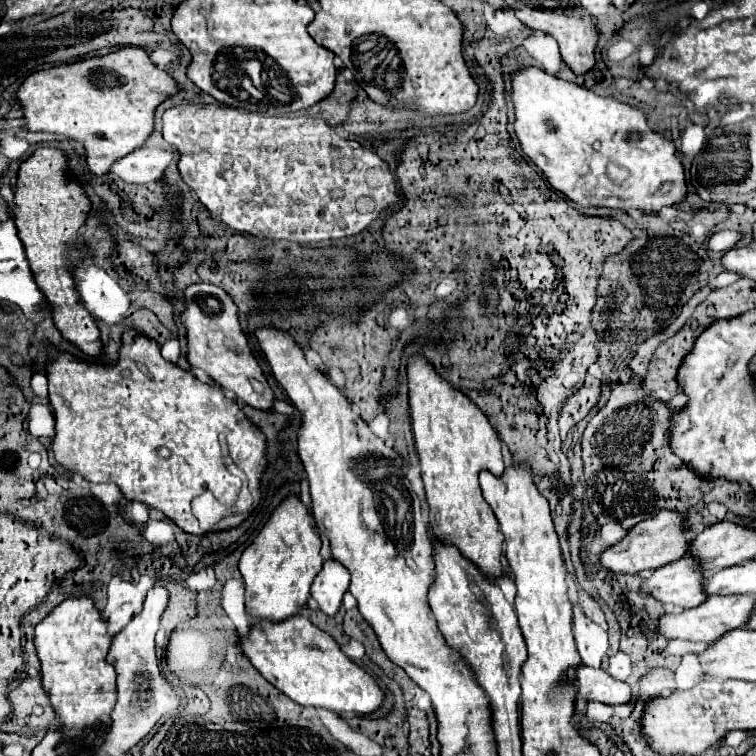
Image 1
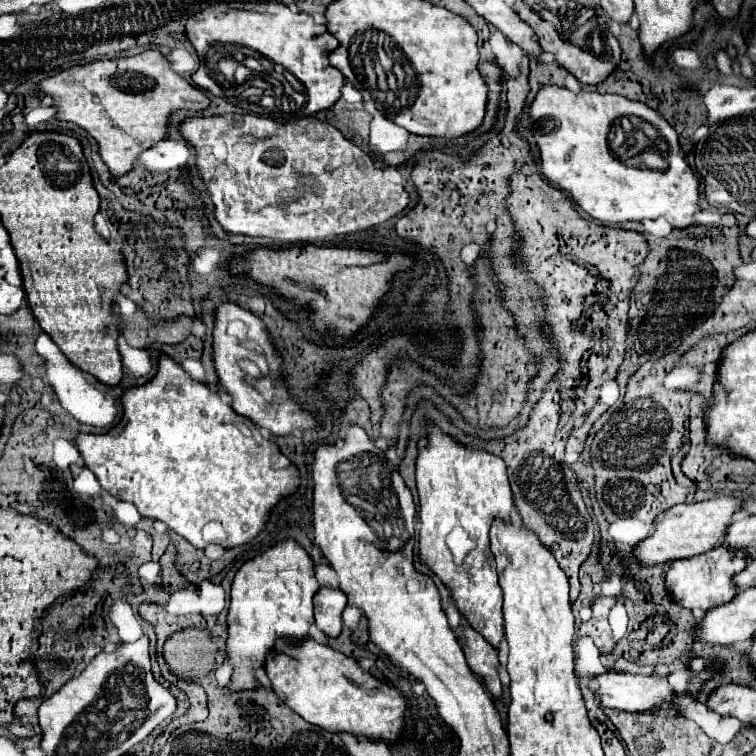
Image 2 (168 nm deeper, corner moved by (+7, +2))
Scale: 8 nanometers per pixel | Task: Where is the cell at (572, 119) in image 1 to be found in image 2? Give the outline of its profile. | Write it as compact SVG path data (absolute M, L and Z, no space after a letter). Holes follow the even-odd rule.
M540 86L536 98L528 106L528 118L532 126L532 138L536 142L536 148L540 152L540 166L544 178L570 194L570 198L592 218L606 222L606 224L616 224L616 222L640 222L644 218L666 218L674 228L686 228L694 224L694 214L700 210L698 208L698 178L690 170L690 166L684 162L684 158L678 154L680 144L676 130L652 108L648 108L642 102L626 100L624 96L616 94L598 94L598 92L572 92L562 86ZM624 116L638 116L652 126L656 126L658 134L664 138L668 144L668 150L664 154L666 158L666 168L664 170L654 170L654 168L634 168L626 166L618 158L612 156L612 150L608 146L608 132L610 126L624 118Z

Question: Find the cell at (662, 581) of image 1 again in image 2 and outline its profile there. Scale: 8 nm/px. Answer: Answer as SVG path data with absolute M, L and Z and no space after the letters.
M720 544L714 550L708 550L704 554L674 560L664 576L664 584L666 584L670 596L676 604L680 604L688 610L704 612L712 606L718 606L718 604L732 600L732 596L736 594L736 586L732 584L730 578L732 578L732 574L740 572L744 566L746 566L744 554L730 552L728 548L724 548L724 544Z

